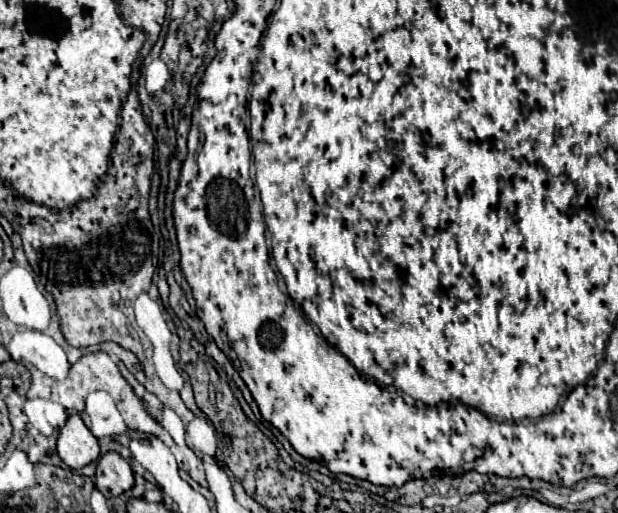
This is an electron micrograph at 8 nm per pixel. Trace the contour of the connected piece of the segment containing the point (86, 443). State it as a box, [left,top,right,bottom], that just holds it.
[58,413,100,469]

